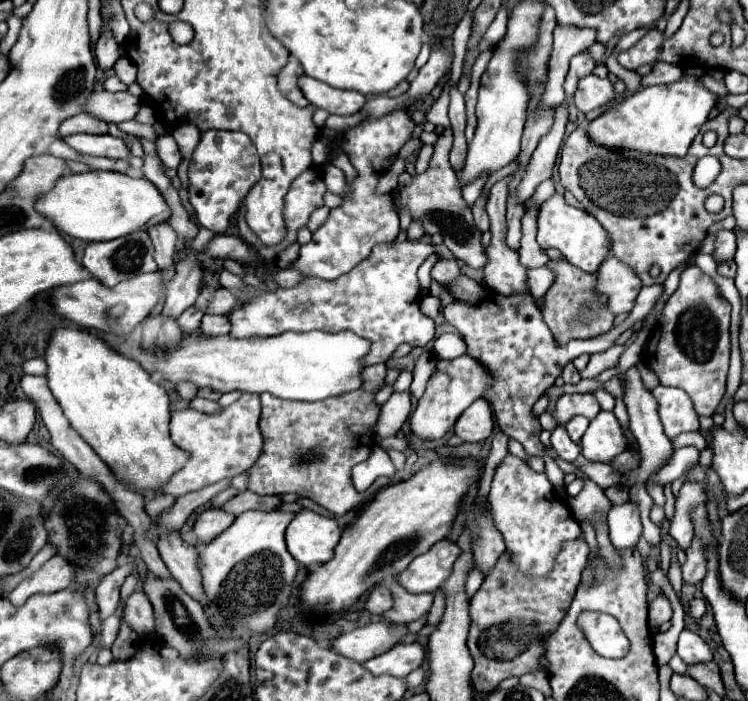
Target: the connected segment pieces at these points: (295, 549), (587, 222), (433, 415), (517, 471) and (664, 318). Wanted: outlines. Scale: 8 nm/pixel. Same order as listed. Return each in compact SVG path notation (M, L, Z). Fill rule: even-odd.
M302 510L286 528L288 552L306 568L324 564L334 556L340 534L340 526L334 518L322 516L314 510Z
M556 192L550 196L542 206L538 214L538 244L542 248L556 248L564 254L564 258L574 264L576 268L584 272L596 272L602 260L608 258L608 246L610 238L608 232L600 226L600 222L590 216L588 212L574 208L566 202L564 194Z
M468 354L456 360L440 360L436 372L428 380L424 396L418 400L418 406L410 418L412 434L426 440L442 438L456 424L456 418L460 418L460 414L474 400L484 396L484 390L488 390L488 386L492 386L492 374L488 374L488 370L484 370L484 366L480 366L480 362Z
M506 454L506 458L498 464L488 498L494 512L494 524L504 536L506 550L512 554L518 568L528 576L546 576L552 570L560 544L582 534L568 504L556 502L558 498L554 486L546 474L534 472L524 460L512 454Z
M694 264L688 266L680 274L678 290L666 302L664 312L658 318L658 324L652 330L650 342L644 348L644 364L660 378L662 386L682 388L690 396L698 416L712 416L720 398L724 396L728 360L730 360L730 330L728 328L730 328L730 304L718 294L716 284L708 276L704 276Z

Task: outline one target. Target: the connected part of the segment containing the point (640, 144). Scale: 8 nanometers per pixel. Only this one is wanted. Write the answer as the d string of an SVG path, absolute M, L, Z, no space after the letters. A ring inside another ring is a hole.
M686 74L672 84L648 86L626 98L614 112L602 114L588 124L588 134L596 144L608 148L632 148L648 154L684 156L688 146L718 104L718 94L704 88L700 76Z

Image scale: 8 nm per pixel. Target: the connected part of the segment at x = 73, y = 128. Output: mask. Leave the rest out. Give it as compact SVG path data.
M76 114L60 124L60 136L70 136L76 132L86 134L108 134L108 124L92 118L90 114Z

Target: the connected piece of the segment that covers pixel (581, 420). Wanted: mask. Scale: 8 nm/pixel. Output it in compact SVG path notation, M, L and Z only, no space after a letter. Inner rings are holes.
M576 416L576 418L568 420L568 422L564 424L564 428L566 428L566 432L570 434L570 438L572 438L574 442L580 442L580 438L582 438L582 434L586 432L588 424L590 424L588 418L584 418L584 416Z

